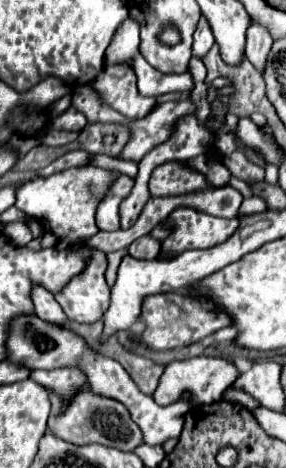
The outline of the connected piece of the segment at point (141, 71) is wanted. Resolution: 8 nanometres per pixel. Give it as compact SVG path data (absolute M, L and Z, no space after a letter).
M138 64L134 68L136 76L138 76L138 92L142 96L160 96L166 92L174 92L174 90L188 90L194 86L192 82L192 74L162 74L156 68L148 66L148 64Z

